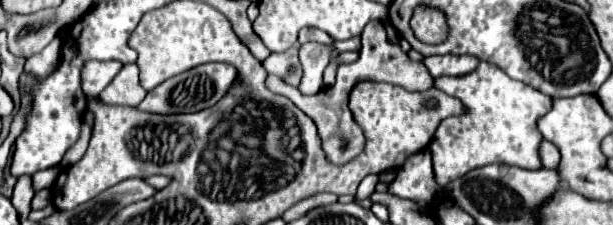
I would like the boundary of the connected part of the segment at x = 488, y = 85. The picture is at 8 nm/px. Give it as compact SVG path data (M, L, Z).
M481 62L477 72L469 76L445 76L445 80L435 82L439 90L459 98L465 106L465 114L451 116L439 124L429 144L435 180L441 188L487 164L507 164L525 170L539 170L543 166L539 156L543 136L537 132L535 122L551 108L553 100L547 94L509 78L501 68L487 62Z

